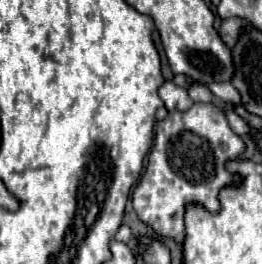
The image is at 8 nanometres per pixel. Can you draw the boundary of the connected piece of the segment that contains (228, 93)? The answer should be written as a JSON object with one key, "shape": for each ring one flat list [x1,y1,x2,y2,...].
{"shape":[[229,82,223,84,209,84,211,92,221,98,223,102,231,102,231,104,243,104,243,100,239,100,239,92,235,92,235,88,231,88]]}

